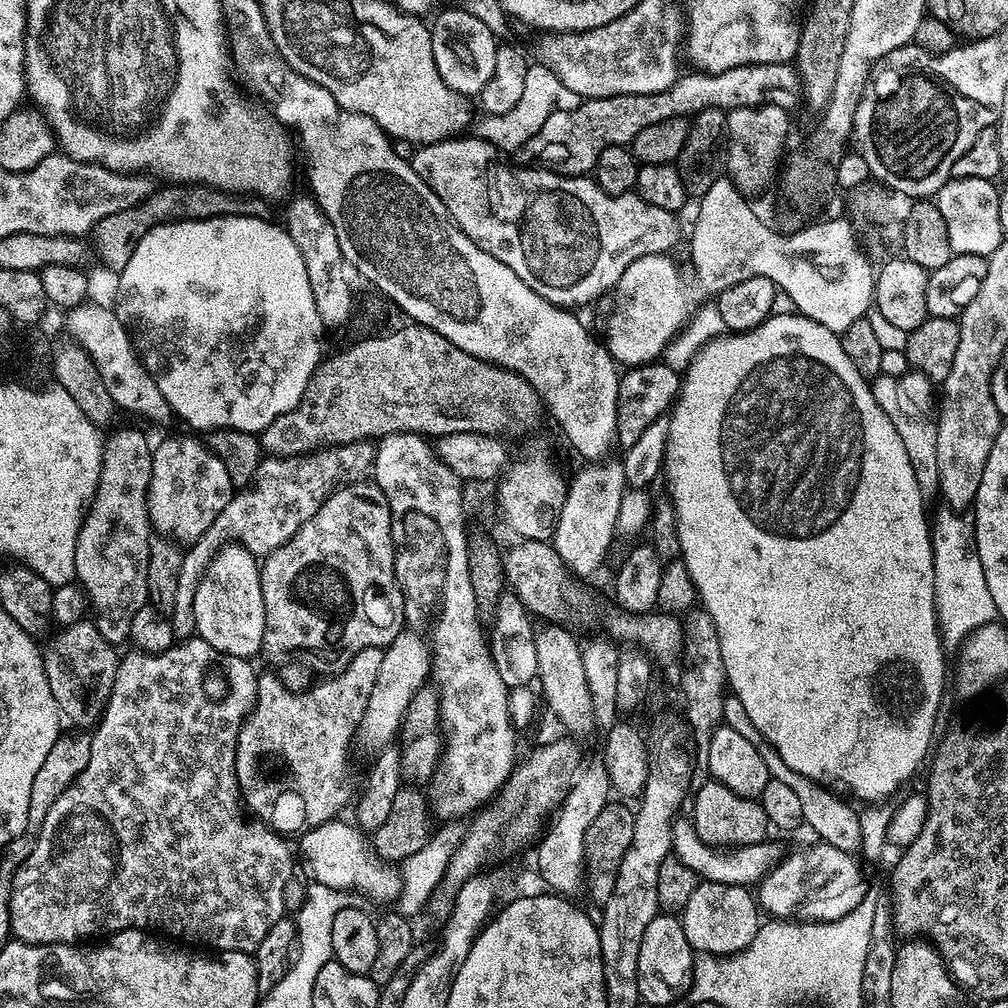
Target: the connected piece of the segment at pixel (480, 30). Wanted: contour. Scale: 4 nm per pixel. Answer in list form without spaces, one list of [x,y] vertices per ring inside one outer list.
[[[463,7],[443,9],[430,28],[431,49],[439,76],[456,93],[469,98],[478,96],[494,72],[494,58],[498,47],[496,34]]]

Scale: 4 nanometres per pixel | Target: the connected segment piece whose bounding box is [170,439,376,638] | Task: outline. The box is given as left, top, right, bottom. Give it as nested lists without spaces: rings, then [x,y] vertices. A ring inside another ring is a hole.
[[[371,439],[314,448],[300,456],[265,455],[261,459],[254,485],[237,491],[226,510],[222,510],[222,514],[210,522],[210,530],[187,545],[170,613],[176,637],[188,638],[195,633],[196,623],[192,620],[194,594],[200,579],[219,552],[229,545],[239,545],[254,557],[268,556],[284,545],[307,520],[314,518],[317,510],[337,488],[367,481],[375,463],[376,444]]]

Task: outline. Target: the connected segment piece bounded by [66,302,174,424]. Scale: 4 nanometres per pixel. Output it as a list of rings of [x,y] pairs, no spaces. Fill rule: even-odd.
[[[88,302],[70,310],[66,318],[68,318],[66,326],[69,337],[78,341],[90,354],[106,390],[110,393],[113,405],[119,409],[122,407],[138,412],[160,424],[173,420],[172,408],[158,389],[153,376],[145,370],[128,336],[128,331],[118,322],[116,313],[111,307],[94,306],[92,302]]]

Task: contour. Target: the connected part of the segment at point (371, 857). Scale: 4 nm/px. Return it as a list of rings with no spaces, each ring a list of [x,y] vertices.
[[[337,818],[303,833],[298,848],[298,866],[306,880],[343,892],[358,892],[378,904],[393,905],[403,891],[401,871],[391,862],[378,855],[371,837],[360,826]]]

